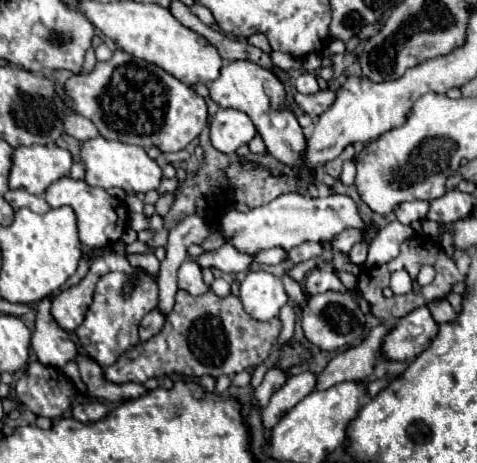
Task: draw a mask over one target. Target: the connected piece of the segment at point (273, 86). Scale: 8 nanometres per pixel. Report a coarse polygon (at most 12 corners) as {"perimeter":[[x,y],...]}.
{"perimeter":[[228,62],[210,84],[248,114],[268,152],[302,166],[306,138],[274,72]]}

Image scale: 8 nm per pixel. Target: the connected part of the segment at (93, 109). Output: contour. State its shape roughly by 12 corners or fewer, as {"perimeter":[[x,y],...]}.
{"perimeter":[[114,50],[64,84],[108,140],[184,150],[206,102]]}

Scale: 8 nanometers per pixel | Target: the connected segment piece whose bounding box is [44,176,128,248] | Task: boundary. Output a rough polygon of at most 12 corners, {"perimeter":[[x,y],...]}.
{"perimeter":[[60,178],[52,208],[72,206],[84,248],[120,240],[128,210],[104,188]]}

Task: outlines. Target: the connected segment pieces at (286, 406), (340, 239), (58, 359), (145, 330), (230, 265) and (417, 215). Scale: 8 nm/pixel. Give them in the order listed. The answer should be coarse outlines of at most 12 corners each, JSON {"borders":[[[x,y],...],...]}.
{"borders":[[[310,372],[288,376],[262,410],[272,430],[290,408],[314,390]],[[348,228],[332,240],[340,252],[348,252],[360,242],[362,232]],[[51,300],[36,308],[32,350],[42,364],[62,368],[76,344],[50,314]],[[154,308],[142,318],[140,342],[150,340],[164,326],[164,316]],[[222,248],[192,258],[202,268],[234,274],[248,270],[254,256]],[[428,202],[400,204],[395,215],[408,225],[420,221],[428,212]]]}

